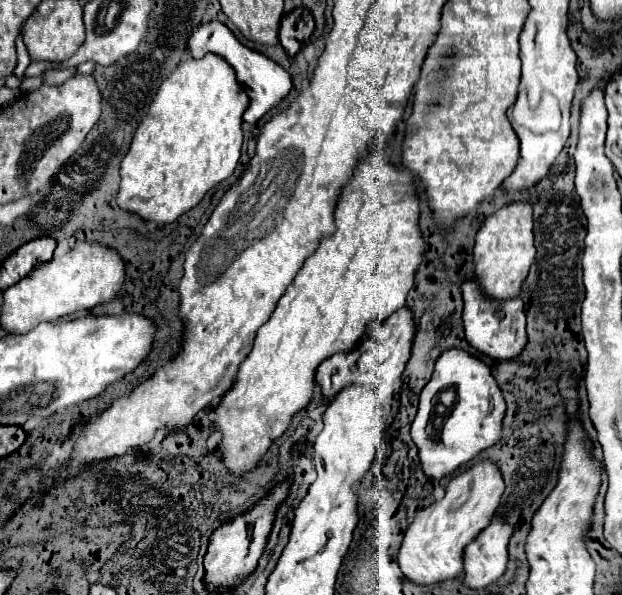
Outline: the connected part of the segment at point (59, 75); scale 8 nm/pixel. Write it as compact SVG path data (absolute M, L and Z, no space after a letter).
M67 68L67 70L47 70L45 72L45 84L63 84L69 76L75 76L75 68Z

